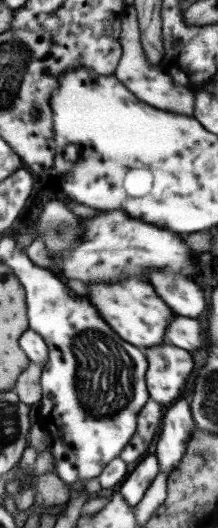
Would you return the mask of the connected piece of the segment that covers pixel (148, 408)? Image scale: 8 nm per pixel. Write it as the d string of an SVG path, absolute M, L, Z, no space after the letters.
M148 398L138 411L135 433L118 455L126 464L139 461L147 453L152 452L152 444L158 433L164 409L161 404Z

